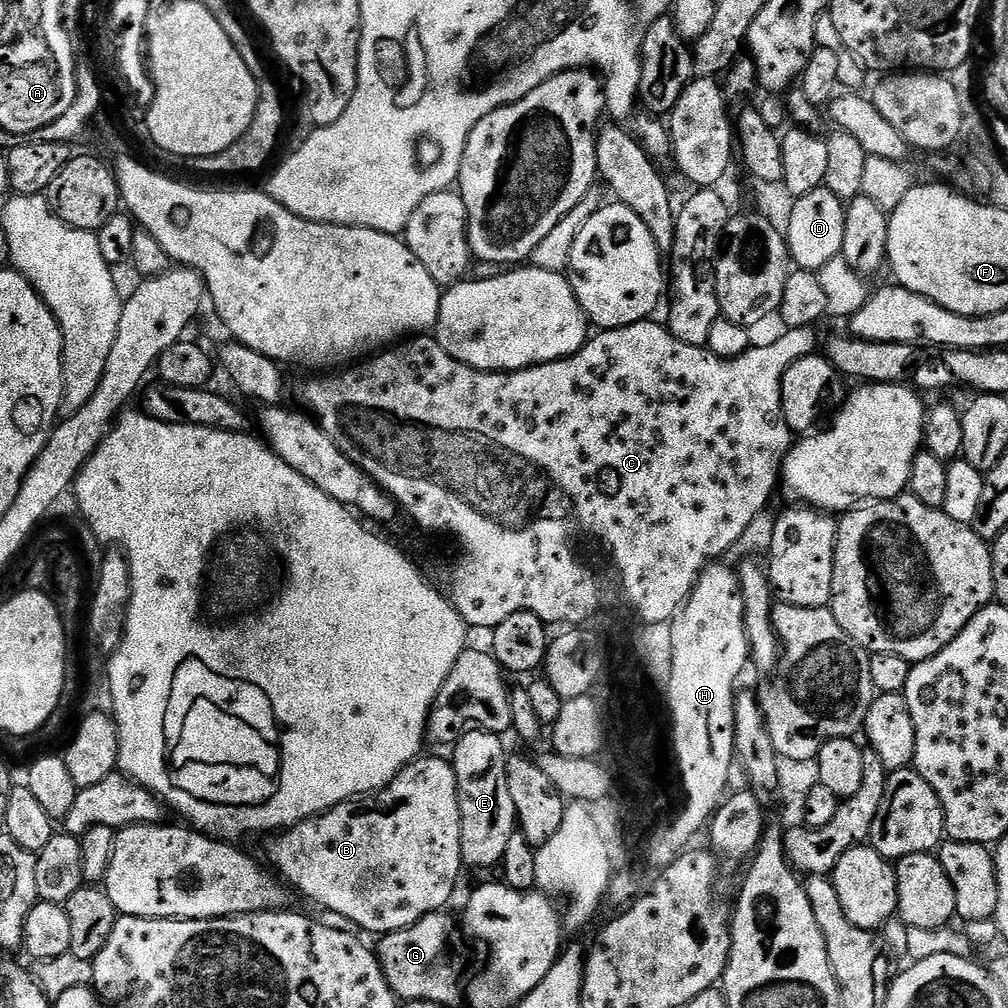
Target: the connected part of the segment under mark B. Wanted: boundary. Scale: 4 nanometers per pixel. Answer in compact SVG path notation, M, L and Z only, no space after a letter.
M426 756L413 760L387 788L371 796L350 800L347 804L342 804L330 812L324 812L321 816L311 816L309 820L304 820L287 829L283 834L277 835L273 839L277 840L272 844L272 864L280 871L279 879L289 889L290 887L297 888L306 899L313 900L318 907L325 908L326 911L333 912L334 915L341 916L342 919L349 920L352 924L357 924L364 932L376 932L375 934L397 932L414 926L424 916L439 913L443 909L440 907L451 898L452 891L455 890L456 883L460 880L460 872L462 873L462 822L460 821L456 771L447 759L439 760L436 756Z

